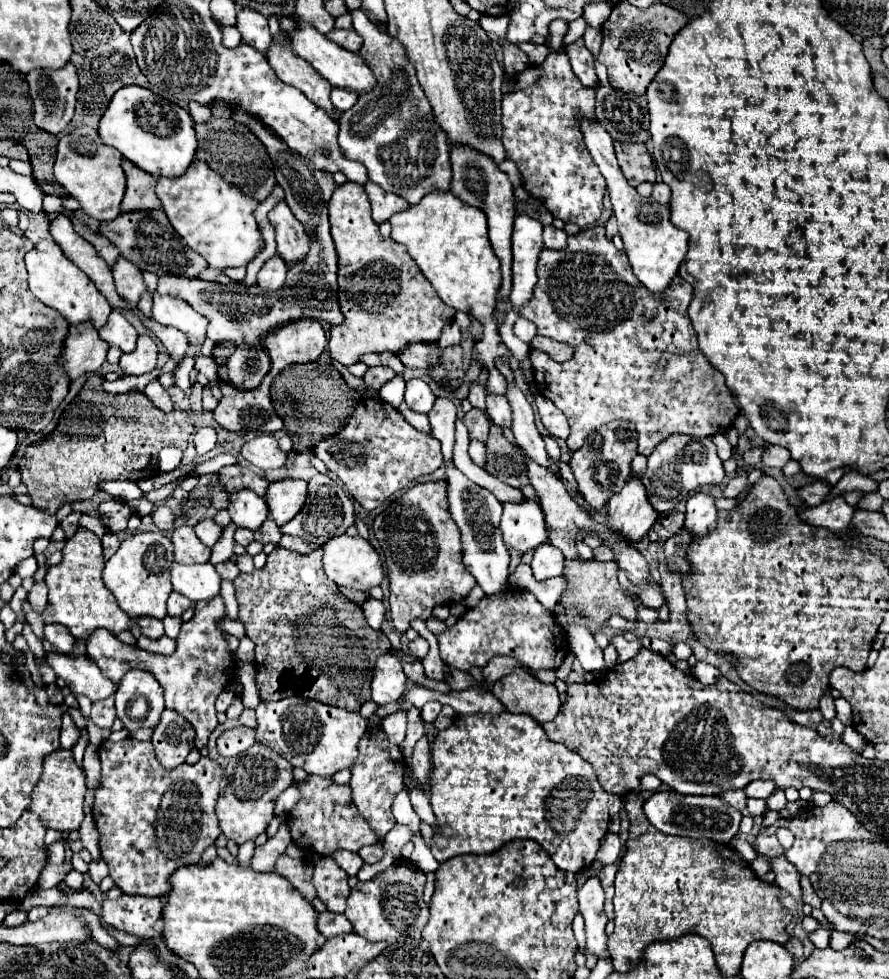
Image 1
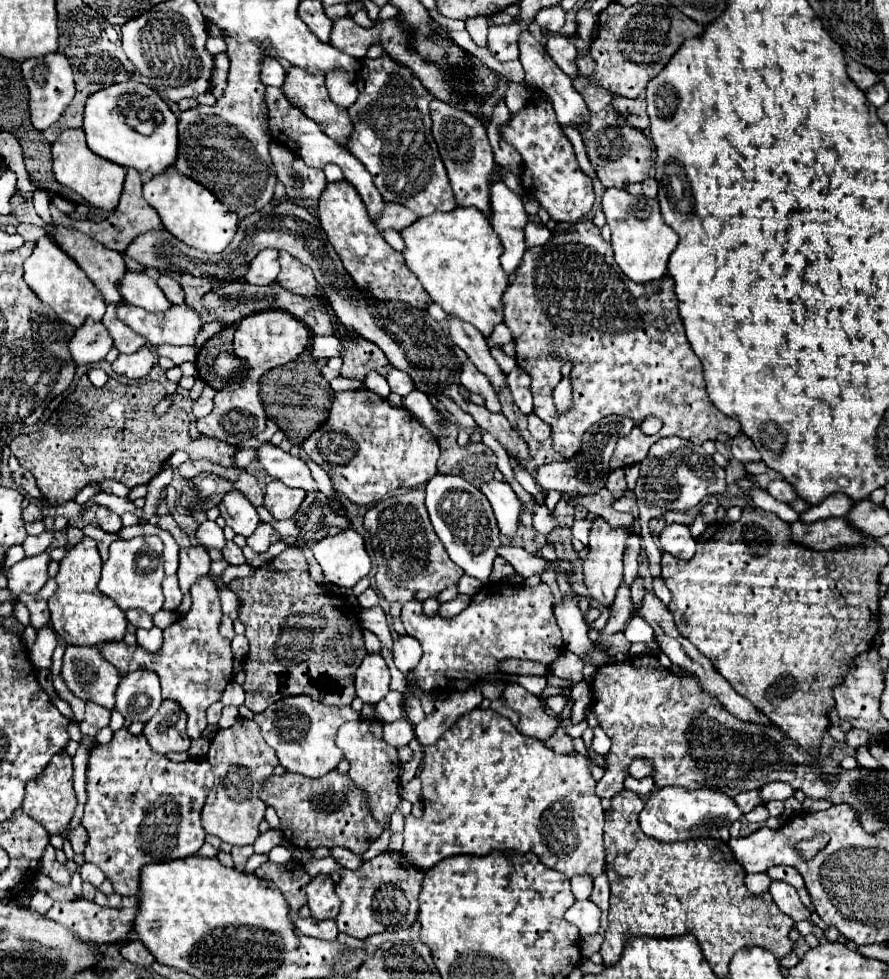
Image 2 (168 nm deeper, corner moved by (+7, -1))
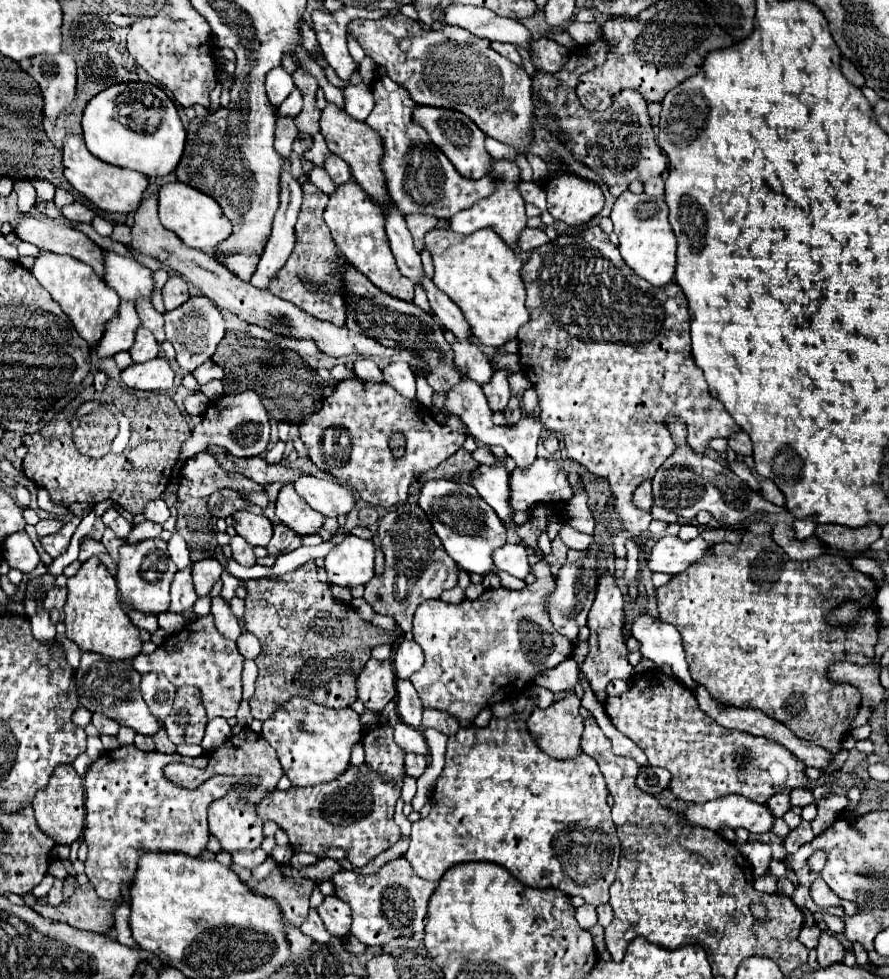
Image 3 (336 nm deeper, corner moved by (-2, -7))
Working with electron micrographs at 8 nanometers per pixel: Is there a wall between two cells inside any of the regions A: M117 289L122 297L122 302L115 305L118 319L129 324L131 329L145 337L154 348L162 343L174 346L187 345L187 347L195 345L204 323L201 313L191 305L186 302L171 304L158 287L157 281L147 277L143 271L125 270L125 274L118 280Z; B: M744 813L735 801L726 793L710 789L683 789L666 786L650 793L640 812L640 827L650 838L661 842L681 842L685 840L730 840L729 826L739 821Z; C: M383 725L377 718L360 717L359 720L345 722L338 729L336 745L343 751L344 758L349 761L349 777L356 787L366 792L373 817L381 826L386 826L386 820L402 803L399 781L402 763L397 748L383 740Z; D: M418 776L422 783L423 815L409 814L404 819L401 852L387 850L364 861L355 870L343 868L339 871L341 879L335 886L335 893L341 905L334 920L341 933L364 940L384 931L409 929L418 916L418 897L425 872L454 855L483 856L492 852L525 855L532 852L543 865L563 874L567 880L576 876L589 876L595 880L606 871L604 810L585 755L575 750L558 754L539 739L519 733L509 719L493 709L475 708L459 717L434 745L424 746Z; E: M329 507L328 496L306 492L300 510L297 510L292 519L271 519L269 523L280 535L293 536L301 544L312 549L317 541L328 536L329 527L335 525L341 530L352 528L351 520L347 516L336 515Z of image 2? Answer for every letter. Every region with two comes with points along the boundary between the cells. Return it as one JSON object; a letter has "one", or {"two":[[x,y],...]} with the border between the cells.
{"A":{"two":[[122,302],[141,306],[151,312],[163,312],[172,305]]},"B":"one","C":"one","D":{"two":[[400,853],[412,863],[424,872]]},"E":"one"}

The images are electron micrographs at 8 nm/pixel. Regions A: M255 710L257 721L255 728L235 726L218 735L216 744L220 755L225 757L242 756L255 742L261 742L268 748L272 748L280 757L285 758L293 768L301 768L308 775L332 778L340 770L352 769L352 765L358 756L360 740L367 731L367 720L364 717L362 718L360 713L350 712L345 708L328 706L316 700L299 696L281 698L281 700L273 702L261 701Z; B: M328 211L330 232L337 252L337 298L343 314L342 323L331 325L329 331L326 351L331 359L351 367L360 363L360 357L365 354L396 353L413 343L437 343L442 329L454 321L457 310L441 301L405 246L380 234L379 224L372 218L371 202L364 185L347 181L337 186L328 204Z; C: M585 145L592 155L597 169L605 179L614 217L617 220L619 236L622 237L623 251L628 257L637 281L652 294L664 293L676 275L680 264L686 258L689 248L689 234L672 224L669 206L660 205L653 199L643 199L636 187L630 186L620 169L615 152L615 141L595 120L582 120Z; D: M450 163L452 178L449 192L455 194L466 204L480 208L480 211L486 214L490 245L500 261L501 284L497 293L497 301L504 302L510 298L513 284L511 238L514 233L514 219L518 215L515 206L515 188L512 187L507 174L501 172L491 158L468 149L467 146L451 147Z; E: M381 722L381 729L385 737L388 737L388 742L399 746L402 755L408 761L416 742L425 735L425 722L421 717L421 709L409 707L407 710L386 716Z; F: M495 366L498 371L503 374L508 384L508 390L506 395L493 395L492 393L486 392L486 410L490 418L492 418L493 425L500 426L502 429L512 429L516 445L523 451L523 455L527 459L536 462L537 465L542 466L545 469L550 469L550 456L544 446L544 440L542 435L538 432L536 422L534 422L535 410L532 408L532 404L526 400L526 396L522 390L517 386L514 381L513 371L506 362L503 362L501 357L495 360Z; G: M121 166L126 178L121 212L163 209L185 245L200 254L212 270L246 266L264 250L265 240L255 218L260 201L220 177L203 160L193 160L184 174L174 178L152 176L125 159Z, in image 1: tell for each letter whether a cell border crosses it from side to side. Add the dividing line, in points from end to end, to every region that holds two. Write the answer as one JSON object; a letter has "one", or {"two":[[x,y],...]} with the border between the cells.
{"A":"one","B":"one","C":"one","D":"one","E":{"two":[[407,710],[408,721],[405,736],[399,745]]},"F":{"two":[[505,395],[511,408],[511,428]]},"G":{"two":[[157,177],[154,190],[161,208]]}}

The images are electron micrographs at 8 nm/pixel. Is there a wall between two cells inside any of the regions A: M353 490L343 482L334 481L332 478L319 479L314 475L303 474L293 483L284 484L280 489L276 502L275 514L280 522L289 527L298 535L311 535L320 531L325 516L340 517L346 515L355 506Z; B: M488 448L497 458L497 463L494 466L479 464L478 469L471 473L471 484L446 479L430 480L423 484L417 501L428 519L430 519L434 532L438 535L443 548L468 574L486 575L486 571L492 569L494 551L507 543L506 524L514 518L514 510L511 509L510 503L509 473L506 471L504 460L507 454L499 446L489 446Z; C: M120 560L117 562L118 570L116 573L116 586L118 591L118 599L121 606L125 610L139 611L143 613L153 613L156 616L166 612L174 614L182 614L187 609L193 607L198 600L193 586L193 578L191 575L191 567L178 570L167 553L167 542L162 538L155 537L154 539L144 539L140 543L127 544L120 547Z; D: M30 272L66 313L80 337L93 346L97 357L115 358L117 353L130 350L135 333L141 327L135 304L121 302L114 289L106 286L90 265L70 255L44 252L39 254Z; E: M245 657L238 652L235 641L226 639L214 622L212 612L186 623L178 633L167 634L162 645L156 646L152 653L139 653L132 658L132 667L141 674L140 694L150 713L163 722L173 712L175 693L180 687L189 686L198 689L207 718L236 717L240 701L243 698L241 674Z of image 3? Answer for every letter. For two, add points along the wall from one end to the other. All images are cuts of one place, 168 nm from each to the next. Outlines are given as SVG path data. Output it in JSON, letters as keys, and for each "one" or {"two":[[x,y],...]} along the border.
{"A":{"two":[[291,483],[293,488],[311,508],[325,515]]},"B":{"two":[[471,483],[478,495],[506,523]]},"C":{"two":[[179,570],[173,575],[170,583],[169,611]]},"D":{"two":[[121,302],[117,313],[104,325],[104,330],[95,346]]},"E":{"two":[[141,675],[145,672],[161,673],[176,689]]}}

